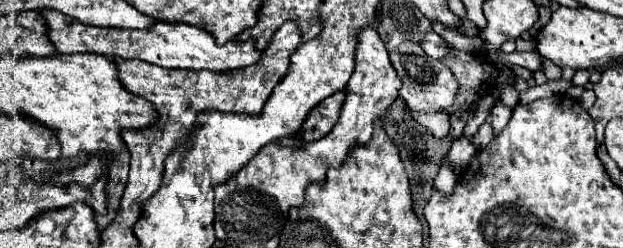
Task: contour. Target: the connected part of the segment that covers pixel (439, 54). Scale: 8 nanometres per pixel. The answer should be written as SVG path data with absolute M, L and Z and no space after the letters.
M429 32L425 36L425 42L421 42L421 48L425 50L425 54L429 54L435 60L445 60L453 52L451 44L437 32Z

